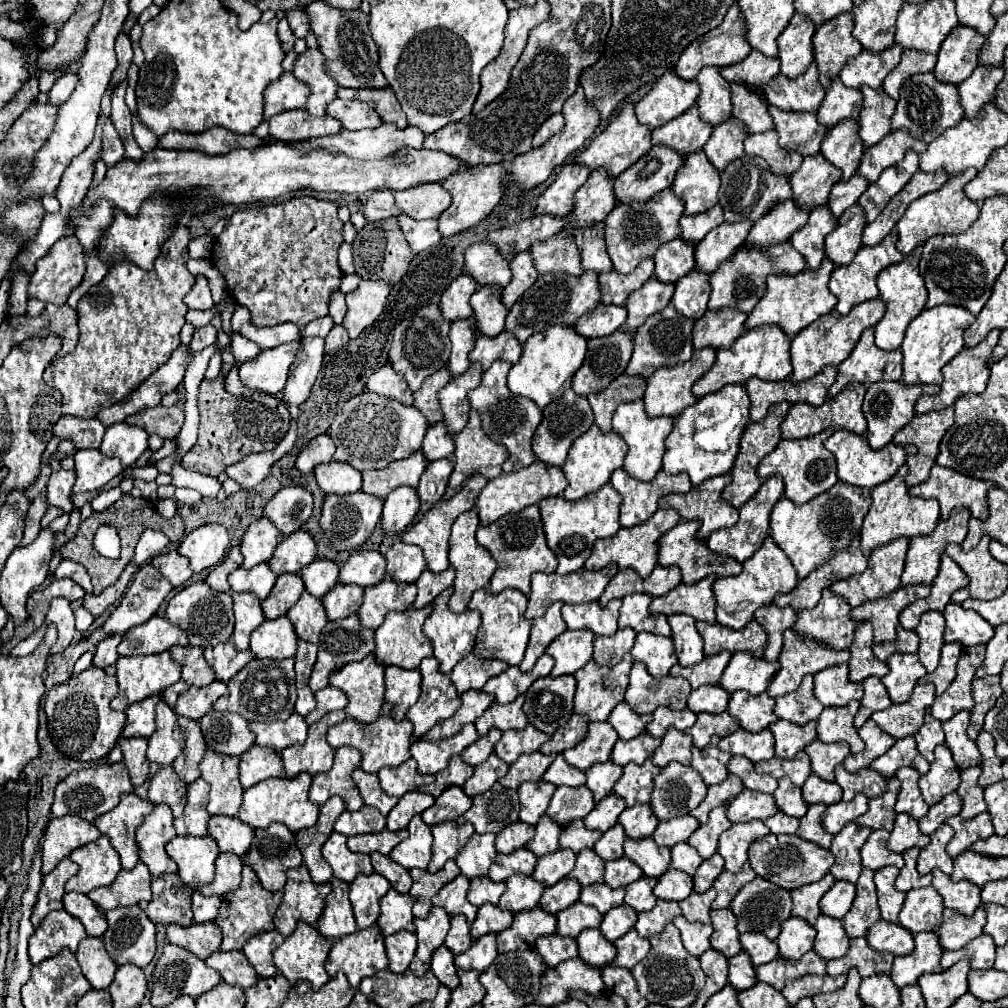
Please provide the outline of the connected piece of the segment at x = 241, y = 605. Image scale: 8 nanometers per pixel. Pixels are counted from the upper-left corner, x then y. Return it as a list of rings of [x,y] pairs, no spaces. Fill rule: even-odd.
[[[247,592],[233,594],[233,612],[235,612],[233,642],[239,650],[247,650],[251,632],[259,624],[265,622],[265,616],[261,612],[261,600],[257,596],[247,594]]]

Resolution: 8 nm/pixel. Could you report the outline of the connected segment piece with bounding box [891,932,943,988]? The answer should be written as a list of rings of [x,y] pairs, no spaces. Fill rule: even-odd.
[[[921,932],[915,934],[915,950],[903,958],[893,960],[893,970],[891,970],[891,980],[897,988],[917,984],[919,976],[931,974],[931,972],[941,972],[941,946],[937,942],[935,932]]]

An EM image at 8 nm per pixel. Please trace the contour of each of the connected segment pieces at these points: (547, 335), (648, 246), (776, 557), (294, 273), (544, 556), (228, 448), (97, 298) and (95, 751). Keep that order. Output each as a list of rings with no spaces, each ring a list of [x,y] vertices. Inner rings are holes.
[[[551,326],[545,332],[533,334],[523,344],[523,354],[517,364],[511,366],[507,384],[513,394],[525,396],[533,400],[539,408],[545,408],[549,402],[563,396],[565,390],[571,388],[571,378],[581,366],[587,352],[587,340],[579,336],[573,328],[567,326]]]
[[[669,188],[647,202],[617,204],[613,212],[605,218],[605,242],[613,260],[613,268],[621,274],[629,274],[643,258],[651,258],[661,244],[675,240],[679,236],[681,214],[683,202],[677,200],[677,196],[673,196]]]
[[[767,536],[763,546],[759,548],[759,552],[755,552],[749,560],[743,562],[743,572],[739,576],[729,576],[729,578],[717,578],[715,580],[713,594],[715,594],[715,600],[717,600],[717,622],[731,628],[731,630],[739,630],[747,622],[753,620],[755,610],[771,604],[775,594],[779,594],[779,592],[787,594],[795,586],[797,586],[797,572],[795,572],[791,560],[773,542],[773,538]]]
[[[313,196],[239,210],[227,220],[219,236],[221,246],[219,238],[215,240],[213,264],[225,276],[229,294],[249,308],[253,326],[293,322],[303,330],[307,322],[327,316],[329,296],[339,290],[337,250],[343,244],[341,228],[337,204]]]
[[[527,506],[517,514],[507,514],[489,526],[481,526],[477,530],[477,542],[485,546],[497,562],[497,570],[489,582],[489,590],[493,594],[503,592],[505,588],[515,588],[527,596],[531,588],[531,574],[555,572],[557,568],[557,558],[545,544],[543,524],[537,506]]]
[[[219,372],[215,380],[203,380],[199,386],[199,438],[197,444],[181,458],[181,466],[199,474],[219,476],[227,466],[243,460],[251,452],[273,450],[289,430],[291,414],[287,404],[275,402],[261,404],[257,400],[239,400],[225,390],[225,374]]]
[[[177,224],[151,270],[133,266],[129,260],[115,260],[107,276],[79,300],[77,348],[67,356],[57,356],[43,376],[63,394],[63,414],[93,418],[101,408],[117,404],[179,346],[179,332],[189,310],[183,298],[195,282],[195,276],[185,268],[187,242],[189,228]]]
[[[87,668],[79,676],[69,678],[65,684],[55,684],[45,698],[45,714],[49,724],[49,734],[53,744],[69,758],[91,762],[99,760],[117,744],[123,724],[125,712],[111,710],[109,702],[117,696],[117,678],[107,676],[101,668]]]

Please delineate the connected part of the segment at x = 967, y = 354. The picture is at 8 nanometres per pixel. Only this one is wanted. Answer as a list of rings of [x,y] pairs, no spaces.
[[[991,330],[987,334],[987,338],[977,344],[975,348],[963,348],[945,368],[943,368],[943,384],[941,384],[941,392],[935,394],[935,396],[921,396],[917,400],[917,406],[915,406],[915,414],[921,416],[921,414],[927,414],[927,412],[933,412],[933,410],[943,410],[943,408],[949,408],[953,406],[953,402],[965,394],[981,394],[985,390],[985,384],[987,384],[987,378],[989,378],[989,358],[993,354],[993,348],[997,346],[997,340],[999,340],[999,330]]]

